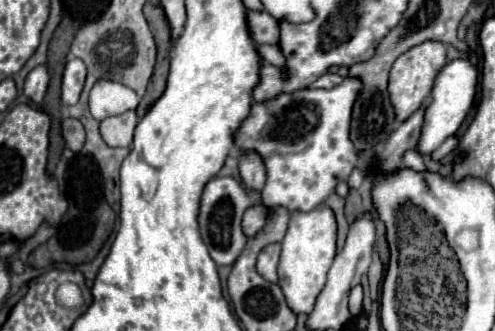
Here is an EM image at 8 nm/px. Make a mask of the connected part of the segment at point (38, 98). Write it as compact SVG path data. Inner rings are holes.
M46 64L36 66L36 68L28 74L28 78L26 78L24 94L26 94L32 102L40 104L40 102L44 100L44 94L46 94L46 88L48 88L48 80L50 80L50 76L48 76Z

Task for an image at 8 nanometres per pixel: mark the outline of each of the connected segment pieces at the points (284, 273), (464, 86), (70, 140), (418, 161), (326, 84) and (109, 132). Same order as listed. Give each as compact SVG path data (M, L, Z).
M318 206L312 212L290 212L288 232L282 240L282 254L278 264L278 284L284 290L288 306L296 314L310 314L314 310L314 302L326 284L326 274L336 256L336 228L336 216L330 206Z
M458 58L448 62L440 74L436 76L434 88L432 88L432 100L428 102L426 108L426 116L424 116L424 126L422 126L422 136L418 142L420 154L430 154L434 152L448 136L456 134L456 130L460 128L460 124L464 122L466 114L470 112L472 104L474 104L474 96L476 96L476 68L466 60L466 58Z
M68 118L62 122L62 134L66 140L66 146L72 152L80 152L84 146L84 126L76 118Z
M406 150L404 152L404 166L412 168L412 170L426 170L426 166L422 162L422 156L416 150Z
M326 72L326 74L322 74L312 86L314 88L322 88L322 89L330 89L338 84L342 83L343 78L338 76L338 74L332 74L332 72Z
M129 110L120 116L110 116L100 122L102 138L108 146L124 146L128 148L132 144L132 136L138 124L138 116L135 110Z

